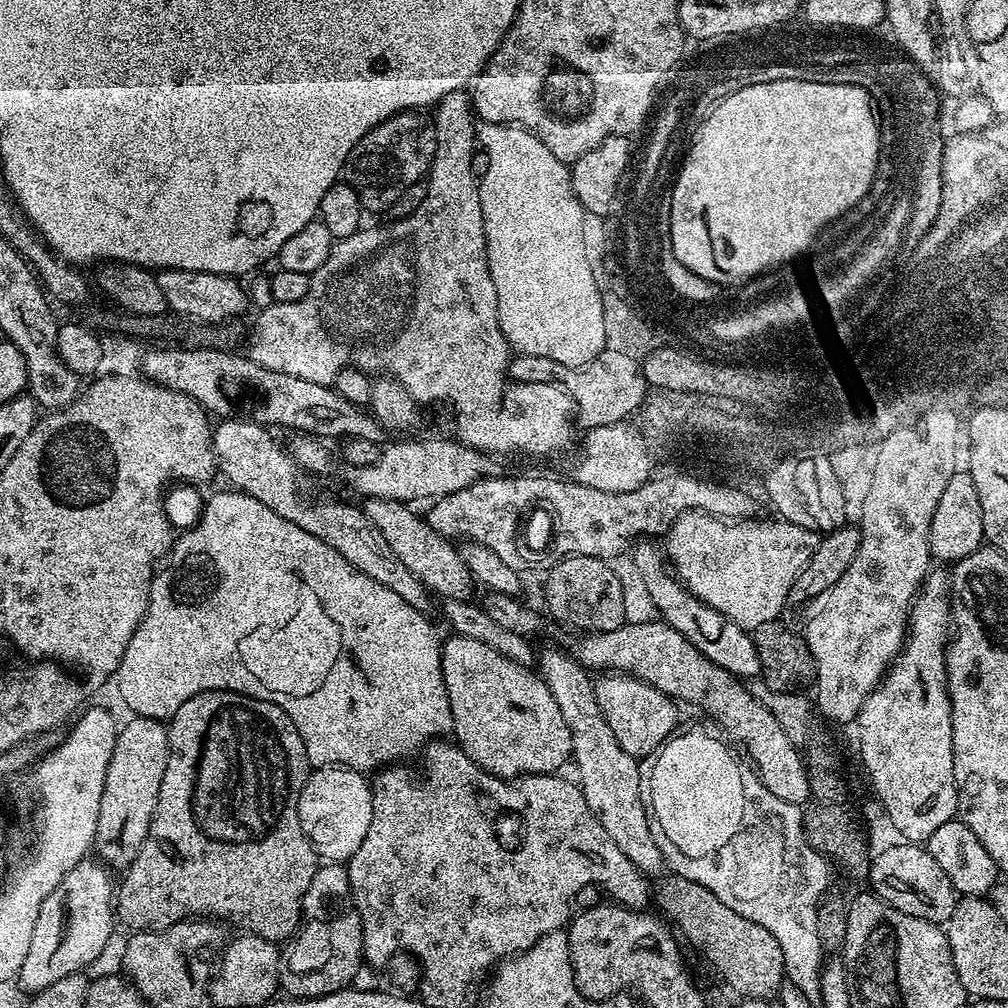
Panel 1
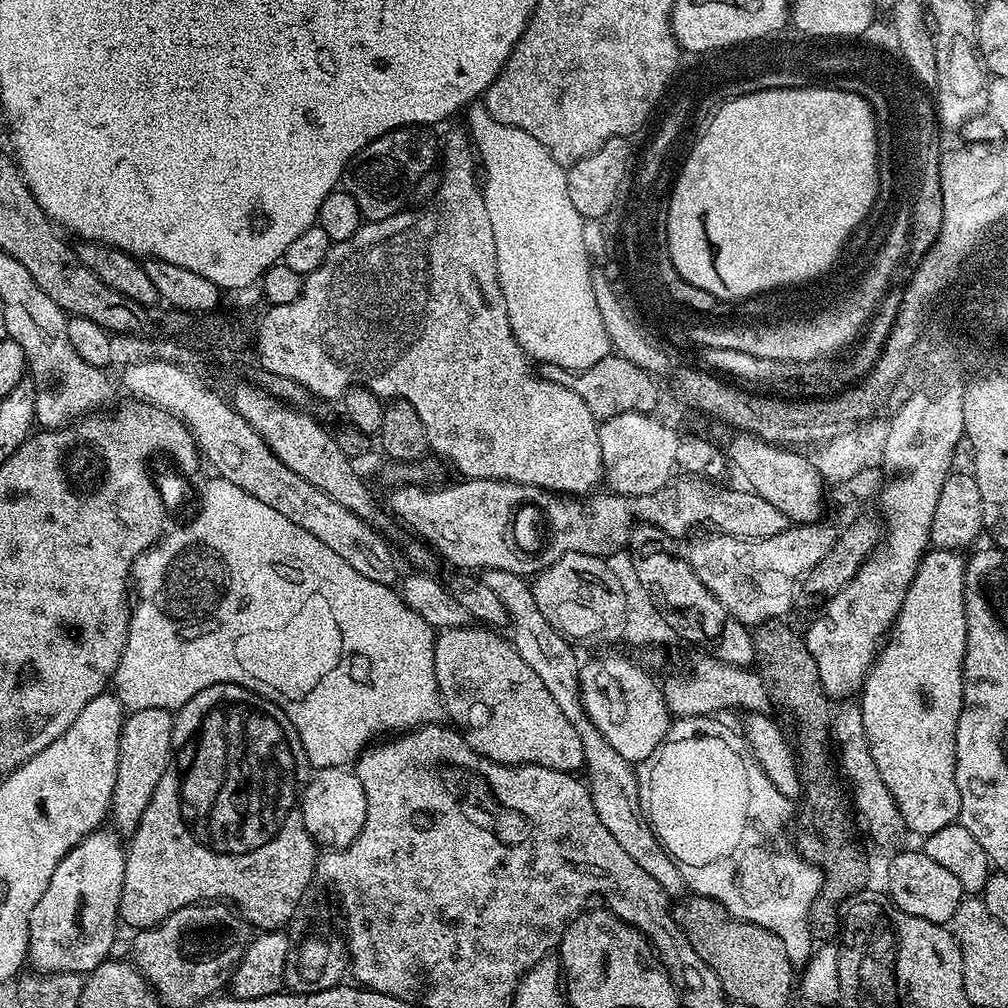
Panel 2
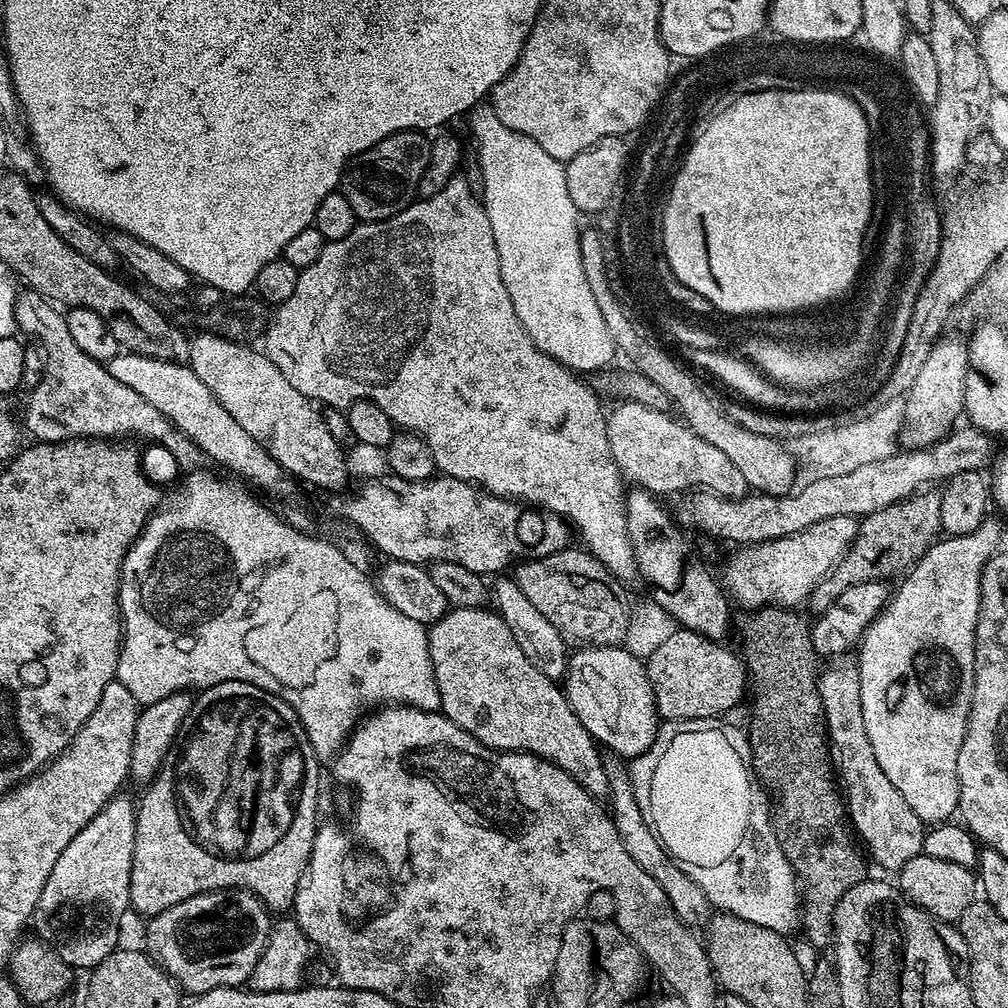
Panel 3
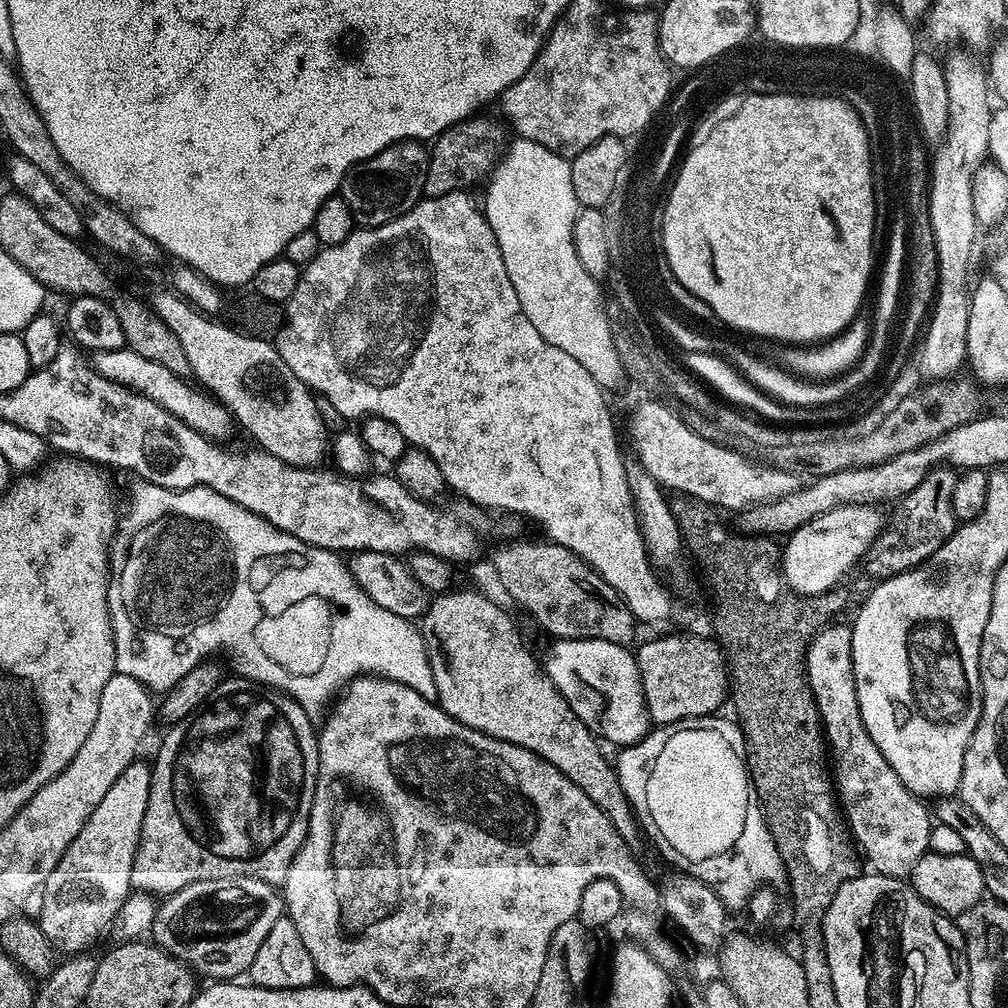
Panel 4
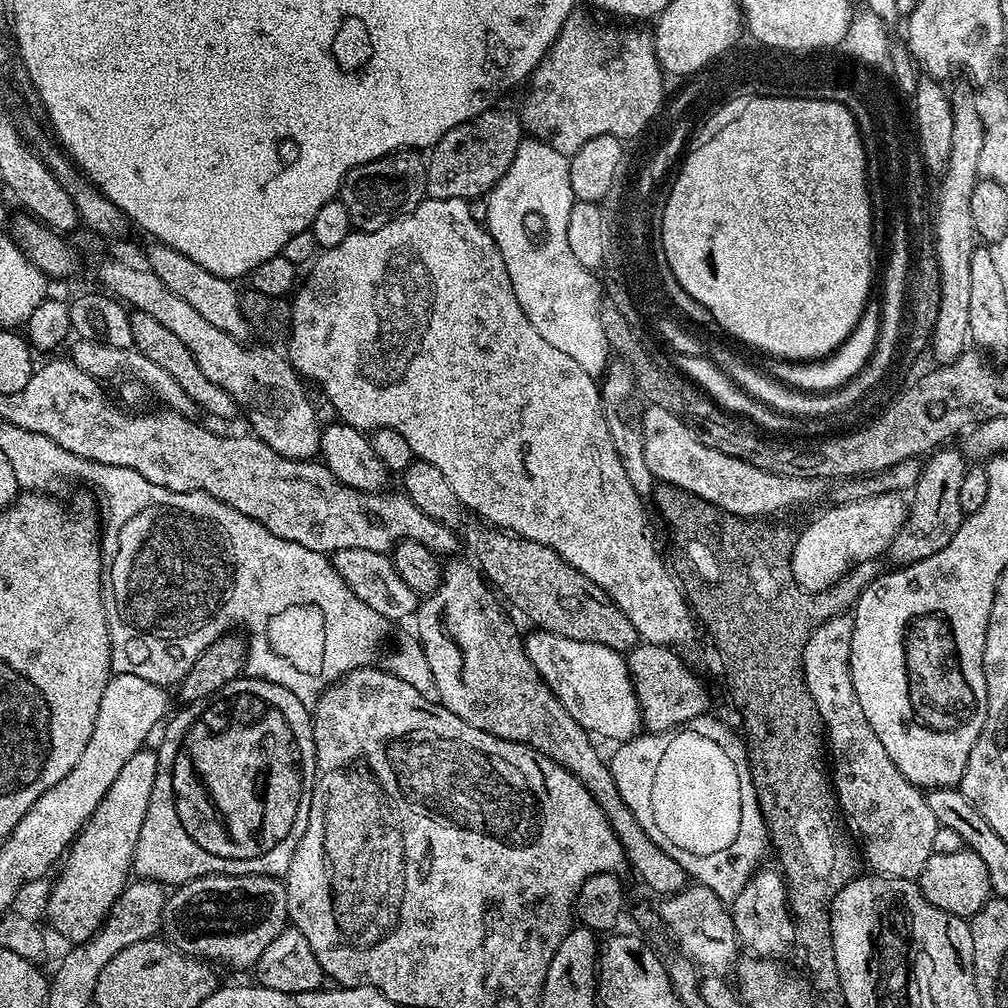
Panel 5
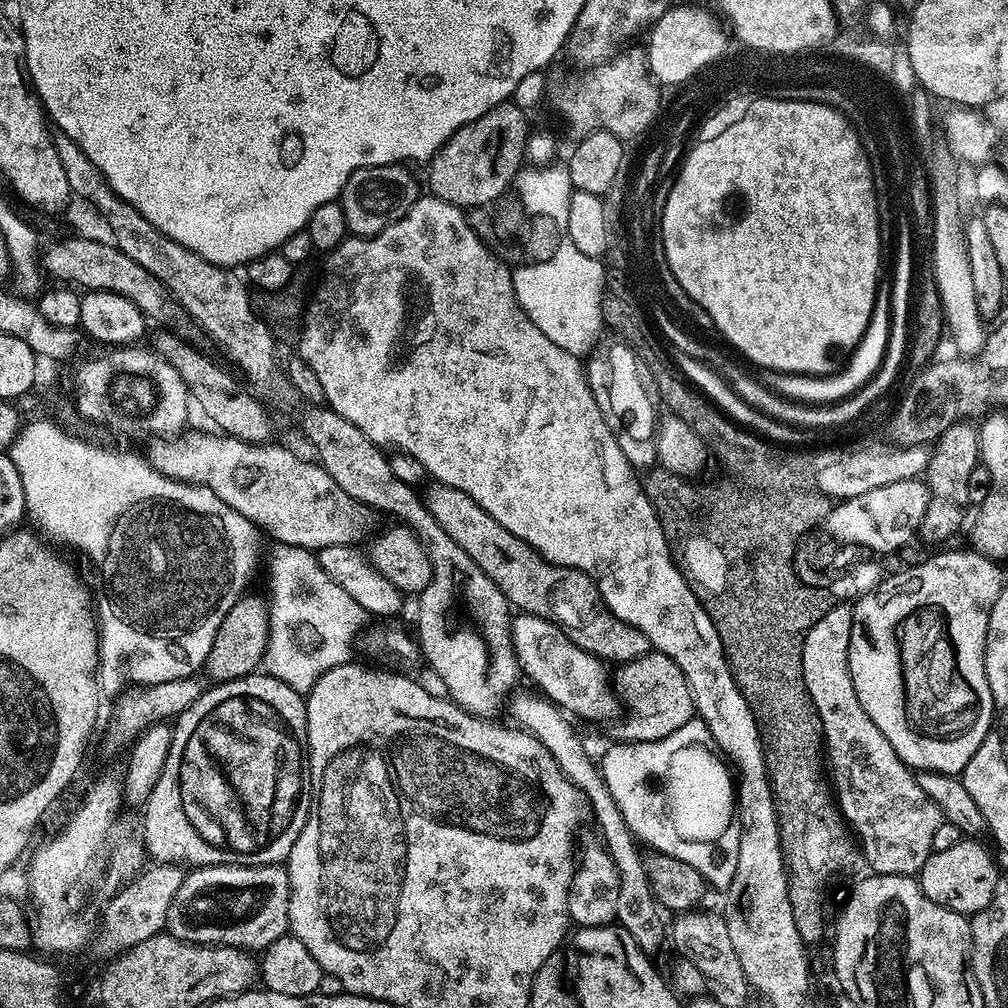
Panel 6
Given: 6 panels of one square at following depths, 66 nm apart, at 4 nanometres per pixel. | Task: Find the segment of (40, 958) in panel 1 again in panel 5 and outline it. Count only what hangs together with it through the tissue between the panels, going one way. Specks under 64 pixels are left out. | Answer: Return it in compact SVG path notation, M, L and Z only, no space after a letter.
M148 746L141 748L126 761L126 766L122 766L118 778L114 778L110 790L106 790L106 798L98 802L94 814L67 849L59 869L60 877L48 892L48 920L62 939L69 940L69 945L85 943L99 931L129 879L138 834L158 774L158 758L150 749Z

